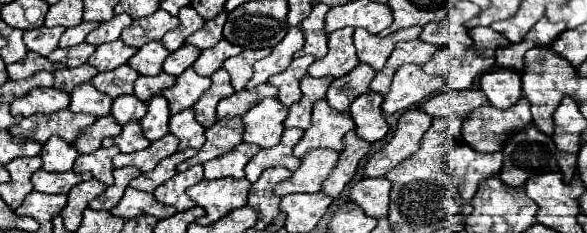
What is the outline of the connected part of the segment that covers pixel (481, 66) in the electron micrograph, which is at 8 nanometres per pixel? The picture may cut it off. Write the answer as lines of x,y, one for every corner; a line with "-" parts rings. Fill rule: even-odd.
474,27
470,29
470,37
474,39
469,47
464,45
450,45
450,47
442,47
436,51
434,59
428,61
422,69
426,73
432,73
432,75
438,75
442,77
450,87
451,90
467,90
470,89
470,83
475,81
482,74
488,72
490,67
495,65
495,51
498,47
504,47
508,45
510,41
504,37
504,35
498,35
492,27
-
466,51
466,53
464,53
-
452,57
452,59
450,59

